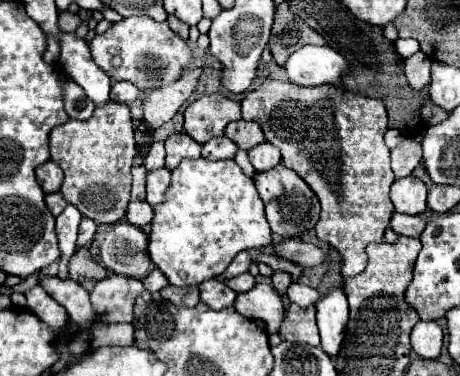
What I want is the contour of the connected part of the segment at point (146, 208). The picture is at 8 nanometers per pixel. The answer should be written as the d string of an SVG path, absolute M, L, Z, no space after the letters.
M131 202L127 208L127 222L131 222L137 228L147 226L153 220L153 210L147 202Z

